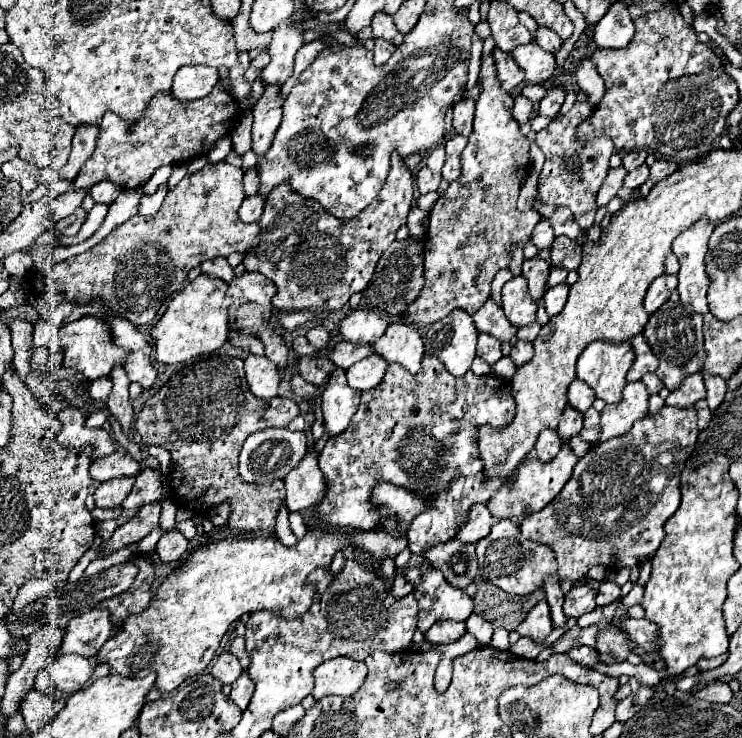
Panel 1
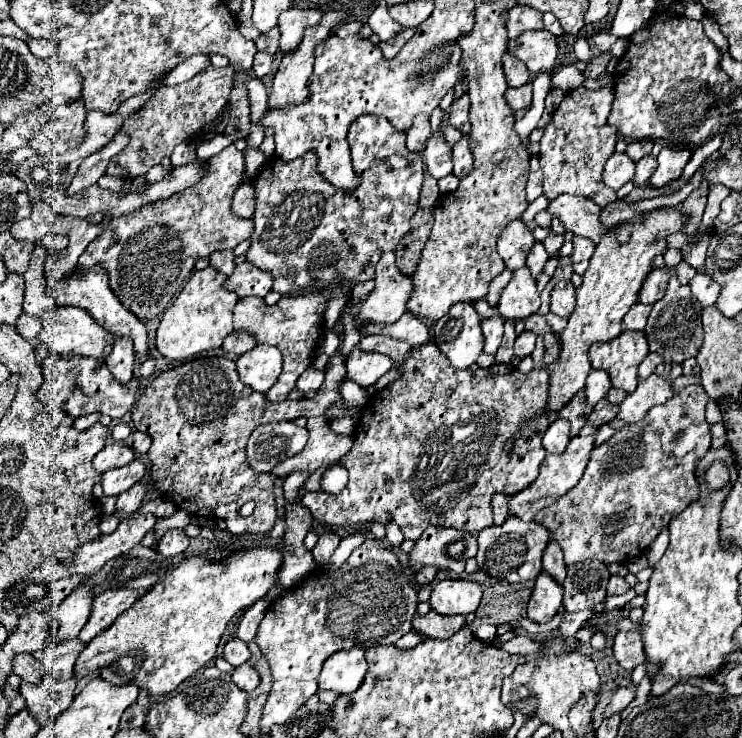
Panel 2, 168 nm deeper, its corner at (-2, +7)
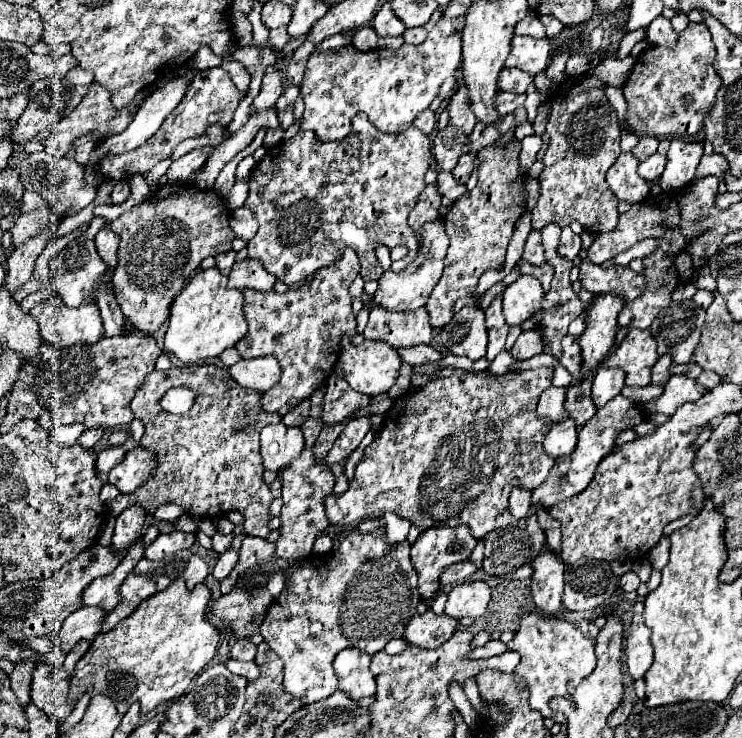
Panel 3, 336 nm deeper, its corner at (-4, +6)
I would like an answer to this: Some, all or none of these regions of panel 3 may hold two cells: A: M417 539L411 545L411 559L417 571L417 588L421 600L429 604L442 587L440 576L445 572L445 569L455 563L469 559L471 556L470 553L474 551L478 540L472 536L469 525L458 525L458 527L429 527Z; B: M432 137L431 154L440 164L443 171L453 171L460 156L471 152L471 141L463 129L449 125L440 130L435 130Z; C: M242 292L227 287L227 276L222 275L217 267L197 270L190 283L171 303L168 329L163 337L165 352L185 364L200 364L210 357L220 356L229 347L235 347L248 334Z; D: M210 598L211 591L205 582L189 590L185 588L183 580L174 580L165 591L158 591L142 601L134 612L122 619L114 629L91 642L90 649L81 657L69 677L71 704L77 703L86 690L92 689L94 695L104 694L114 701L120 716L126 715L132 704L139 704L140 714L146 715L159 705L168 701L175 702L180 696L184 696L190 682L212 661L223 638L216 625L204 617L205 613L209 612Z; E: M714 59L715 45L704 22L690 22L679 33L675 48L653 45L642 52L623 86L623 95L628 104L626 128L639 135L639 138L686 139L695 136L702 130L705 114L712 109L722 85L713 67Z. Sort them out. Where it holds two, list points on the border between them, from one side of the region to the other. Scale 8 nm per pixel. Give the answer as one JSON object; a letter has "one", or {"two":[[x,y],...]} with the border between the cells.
{"A":"one","B":"one","C":"one","D":"one","E":"one"}

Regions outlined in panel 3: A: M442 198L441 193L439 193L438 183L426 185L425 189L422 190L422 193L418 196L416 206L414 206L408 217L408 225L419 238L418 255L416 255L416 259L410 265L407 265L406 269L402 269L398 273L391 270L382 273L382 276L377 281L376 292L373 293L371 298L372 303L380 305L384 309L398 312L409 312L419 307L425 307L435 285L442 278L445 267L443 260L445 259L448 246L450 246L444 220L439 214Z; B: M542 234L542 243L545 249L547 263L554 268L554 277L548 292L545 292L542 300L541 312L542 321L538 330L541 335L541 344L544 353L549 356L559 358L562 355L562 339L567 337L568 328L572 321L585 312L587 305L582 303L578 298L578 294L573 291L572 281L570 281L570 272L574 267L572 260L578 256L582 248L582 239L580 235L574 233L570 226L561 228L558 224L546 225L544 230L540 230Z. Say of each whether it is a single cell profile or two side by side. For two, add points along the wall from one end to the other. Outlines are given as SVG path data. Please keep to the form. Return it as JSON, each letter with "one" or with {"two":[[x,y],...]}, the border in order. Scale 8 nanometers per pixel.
{"A":{"two":[[440,218],[437,217],[426,222],[417,233]]},"B":{"two":[[561,228],[556,249],[561,256],[571,260]]}}

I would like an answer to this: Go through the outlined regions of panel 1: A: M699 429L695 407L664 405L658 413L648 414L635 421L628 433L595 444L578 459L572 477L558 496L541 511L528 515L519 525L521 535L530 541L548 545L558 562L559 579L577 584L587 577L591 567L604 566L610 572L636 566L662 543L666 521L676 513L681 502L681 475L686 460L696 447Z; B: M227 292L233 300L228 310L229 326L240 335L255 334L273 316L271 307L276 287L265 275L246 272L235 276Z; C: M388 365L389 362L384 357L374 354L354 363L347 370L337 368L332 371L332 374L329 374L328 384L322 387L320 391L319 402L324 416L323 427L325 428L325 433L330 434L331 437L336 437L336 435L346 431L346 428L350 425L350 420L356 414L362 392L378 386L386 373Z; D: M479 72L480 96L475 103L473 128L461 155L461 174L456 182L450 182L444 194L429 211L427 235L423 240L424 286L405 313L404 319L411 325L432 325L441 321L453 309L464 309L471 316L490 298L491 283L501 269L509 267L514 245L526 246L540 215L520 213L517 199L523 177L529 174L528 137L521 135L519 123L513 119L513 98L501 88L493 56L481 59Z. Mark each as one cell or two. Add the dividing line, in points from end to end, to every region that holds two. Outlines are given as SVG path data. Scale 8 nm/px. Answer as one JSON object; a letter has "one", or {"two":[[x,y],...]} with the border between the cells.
{"A":"one","B":"one","C":{"two":[[346,370],[346,382],[361,392]]},"D":"one"}

